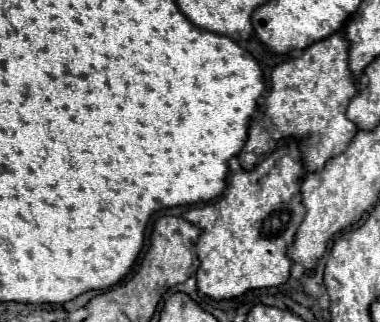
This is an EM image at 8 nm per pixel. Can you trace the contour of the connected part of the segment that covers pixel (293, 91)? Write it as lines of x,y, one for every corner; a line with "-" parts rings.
346,29
332,33
330,37
306,47
300,57
284,61
272,69
272,91
266,97
264,109
250,123
248,141
244,153
254,153
264,159
272,153
282,137
300,137
302,157
306,161
306,173
320,171
324,163
340,155
356,135
356,125
346,117
346,107
354,95
358,95
356,79
348,67
350,41

